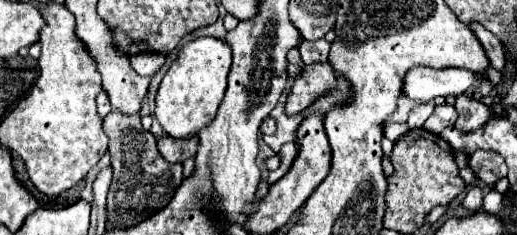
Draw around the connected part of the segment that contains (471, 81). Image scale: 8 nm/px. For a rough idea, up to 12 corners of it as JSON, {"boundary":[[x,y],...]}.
{"boundary":[[414,66],[404,76],[402,96],[428,102],[458,96],[488,78],[462,68]]}

